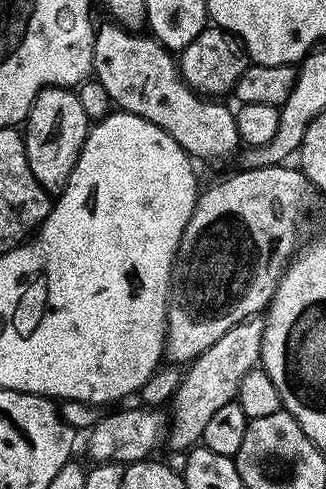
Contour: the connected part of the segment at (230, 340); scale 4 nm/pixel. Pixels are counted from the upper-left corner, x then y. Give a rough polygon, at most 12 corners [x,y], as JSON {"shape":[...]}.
{"shape":[[265,316],[245,318],[185,366],[172,448],[197,446],[262,360]]}

